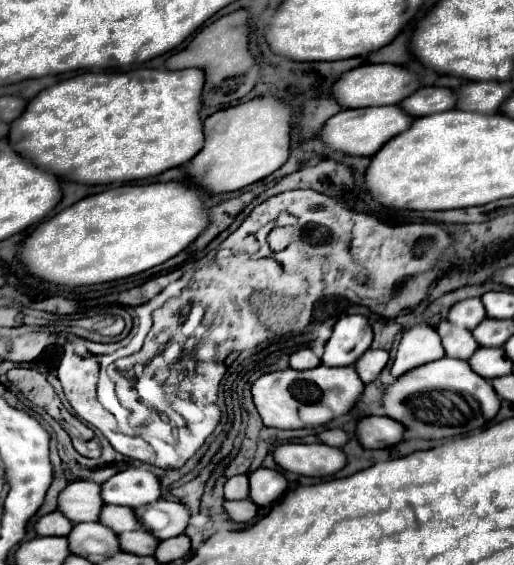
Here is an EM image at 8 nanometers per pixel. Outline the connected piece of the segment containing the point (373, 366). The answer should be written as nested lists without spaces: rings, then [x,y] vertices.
[[[368,350],[366,354],[360,356],[360,362],[356,362],[358,376],[362,378],[364,384],[370,384],[378,378],[382,368],[388,362],[388,352],[386,350]]]

